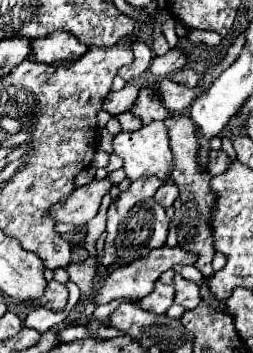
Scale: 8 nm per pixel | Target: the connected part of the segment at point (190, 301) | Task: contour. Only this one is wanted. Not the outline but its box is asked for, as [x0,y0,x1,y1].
[174,274,200,310]

